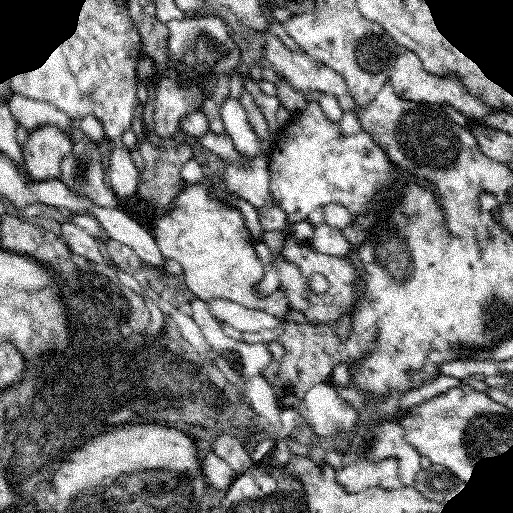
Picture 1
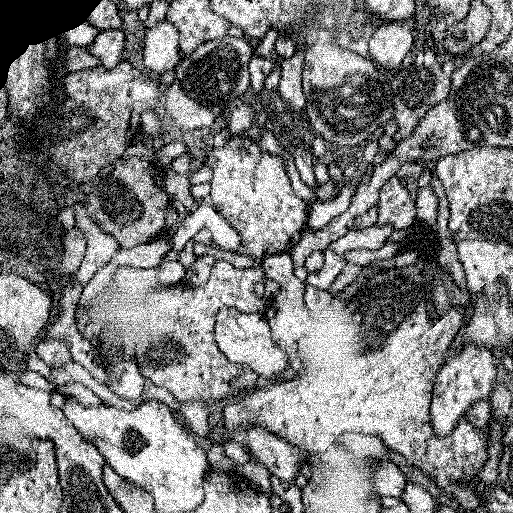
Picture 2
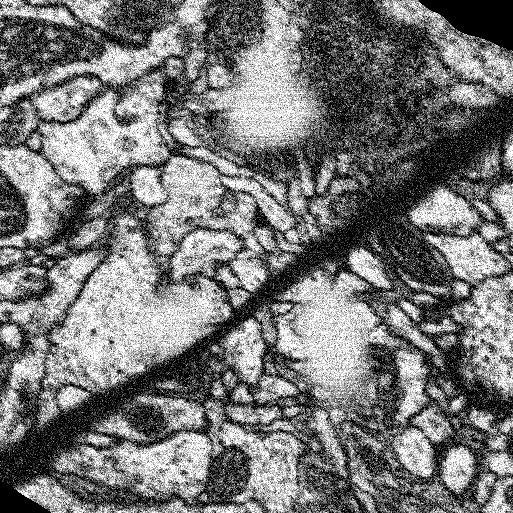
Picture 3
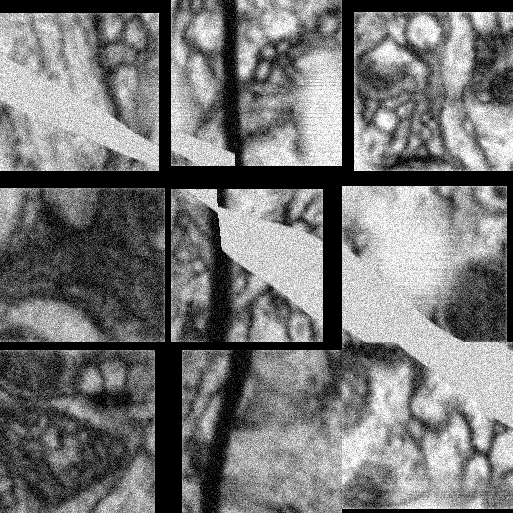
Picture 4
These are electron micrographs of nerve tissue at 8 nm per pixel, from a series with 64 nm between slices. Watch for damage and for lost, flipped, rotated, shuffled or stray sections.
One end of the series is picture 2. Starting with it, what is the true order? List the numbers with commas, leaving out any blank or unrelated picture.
2, 3, 1, 4

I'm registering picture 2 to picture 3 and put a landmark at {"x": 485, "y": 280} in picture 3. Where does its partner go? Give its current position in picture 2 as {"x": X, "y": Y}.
{"x": 218, "y": 12}

